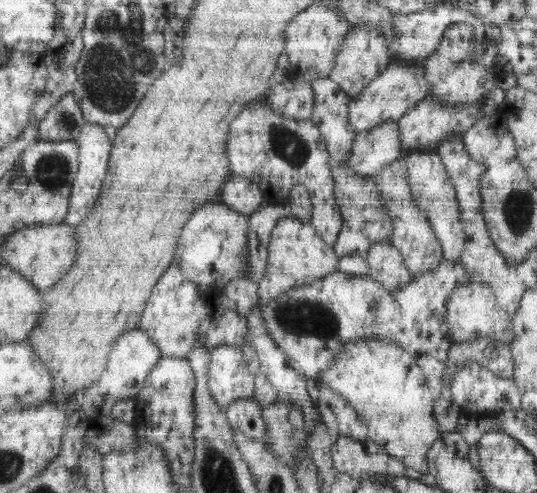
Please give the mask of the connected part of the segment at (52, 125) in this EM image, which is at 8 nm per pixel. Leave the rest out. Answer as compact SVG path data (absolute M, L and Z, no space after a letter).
M76 93L65 94L41 120L38 128L40 139L48 141L77 141L77 136L85 126Z

